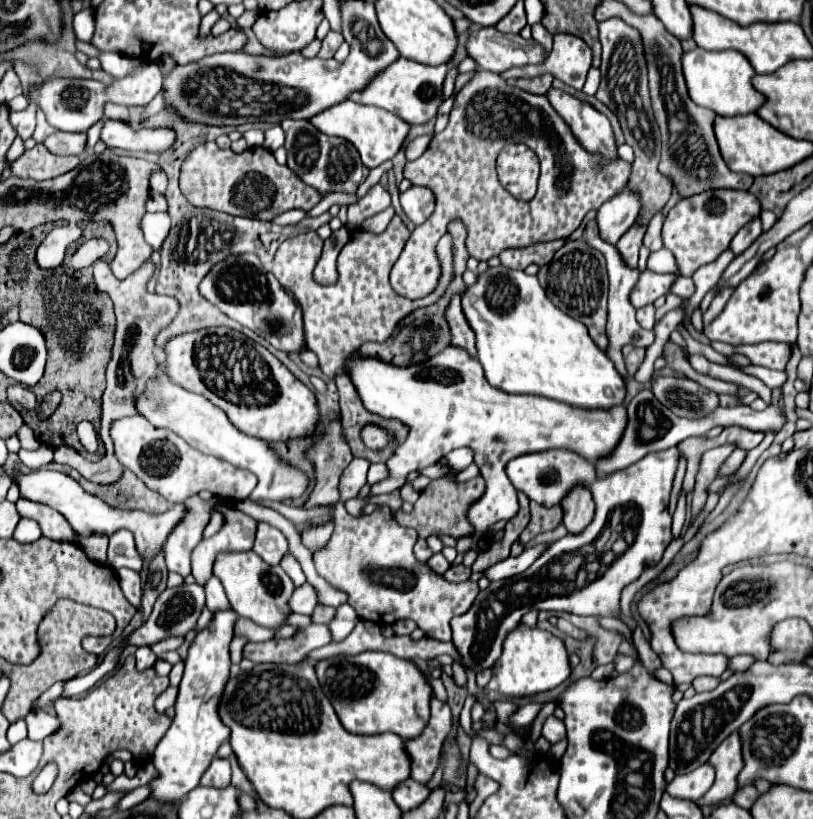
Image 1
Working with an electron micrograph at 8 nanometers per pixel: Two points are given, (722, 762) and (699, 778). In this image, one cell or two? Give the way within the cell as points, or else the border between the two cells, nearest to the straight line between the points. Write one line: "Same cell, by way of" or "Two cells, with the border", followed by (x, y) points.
Two cells, with the border (696, 802), (700, 797), (703, 797), (710, 790), (710, 787), (712, 787), (715, 781), (714, 768), (707, 762)

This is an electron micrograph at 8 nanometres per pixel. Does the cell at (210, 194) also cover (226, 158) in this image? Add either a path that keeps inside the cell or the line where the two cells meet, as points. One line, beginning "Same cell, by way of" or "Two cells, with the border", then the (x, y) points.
Same cell, by way of (217, 175)

